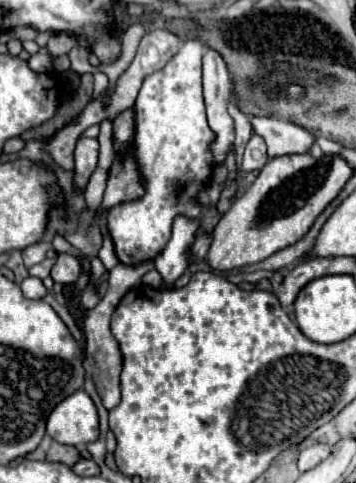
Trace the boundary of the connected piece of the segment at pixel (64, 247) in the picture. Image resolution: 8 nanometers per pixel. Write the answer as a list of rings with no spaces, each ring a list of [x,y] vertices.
[[[54,235],[54,239],[52,239],[52,245],[54,245],[54,249],[58,251],[58,253],[74,253],[74,255],[78,255],[80,259],[84,259],[84,255],[80,253],[80,251],[76,251],[62,235]]]

